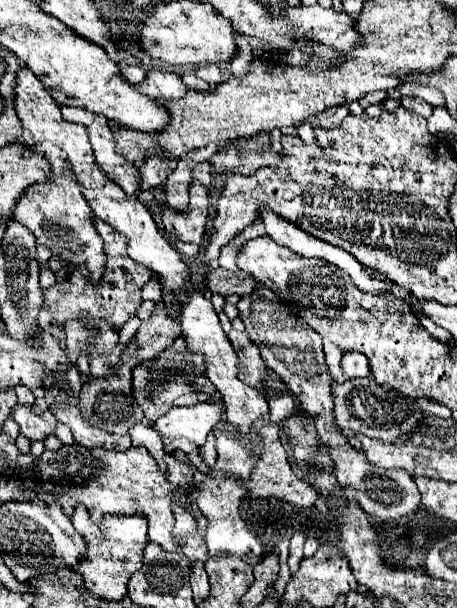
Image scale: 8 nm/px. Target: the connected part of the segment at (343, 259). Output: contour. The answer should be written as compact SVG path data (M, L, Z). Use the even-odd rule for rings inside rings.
M260 207L260 209L258 209L258 217L264 221L266 233L268 233L278 245L290 247L294 253L298 253L298 255L302 255L302 257L320 257L320 259L324 259L324 261L328 261L328 263L340 267L342 271L346 271L346 273L352 277L352 281L354 281L360 289L364 289L364 291L368 291L368 293L386 291L386 285L384 285L380 279L368 277L368 275L364 273L364 269L362 269L362 263L356 261L356 257L352 257L352 255L346 253L344 249L338 249L338 247L334 247L334 245L330 245L330 243L326 243L326 241L322 241L322 239L316 239L314 235L308 235L308 233L302 231L298 225L294 225L294 223L282 219L282 217L278 217L278 213L274 213L270 207Z

